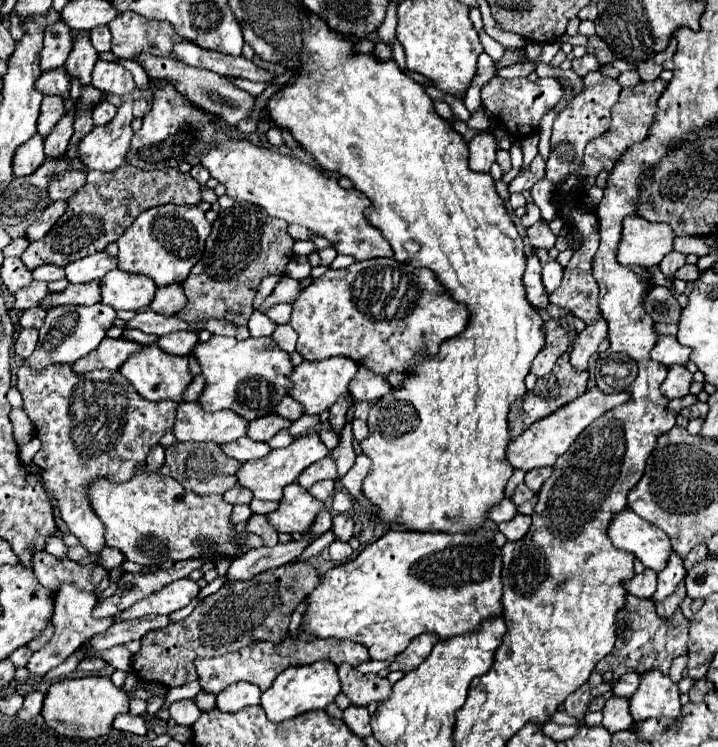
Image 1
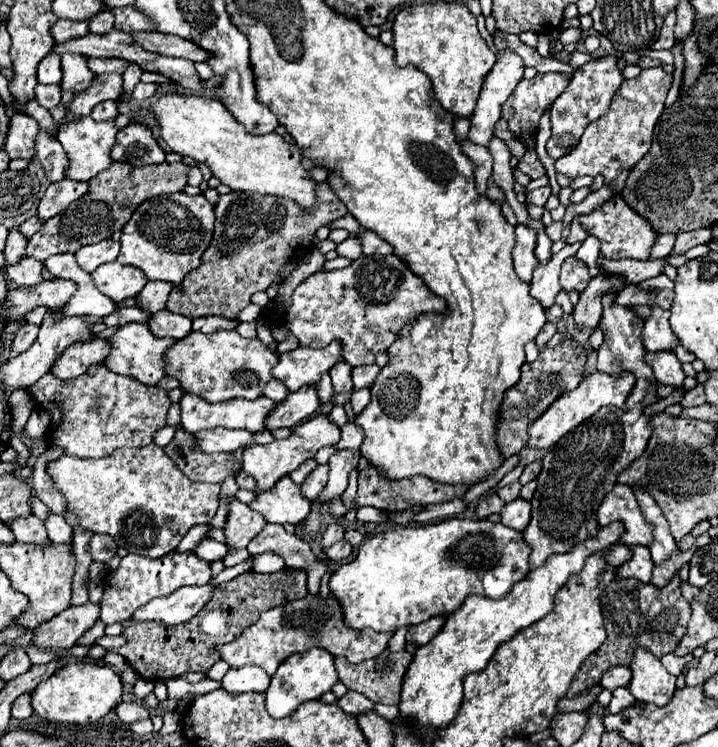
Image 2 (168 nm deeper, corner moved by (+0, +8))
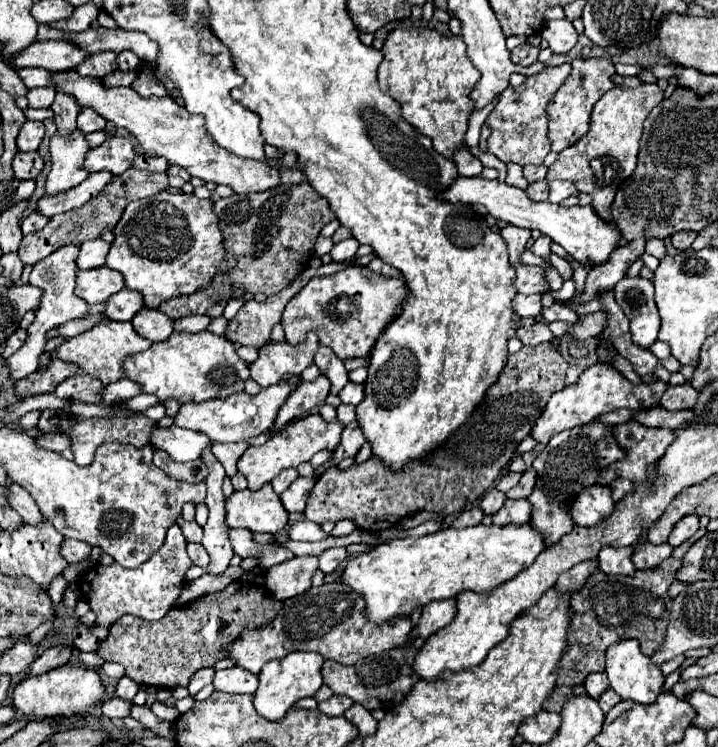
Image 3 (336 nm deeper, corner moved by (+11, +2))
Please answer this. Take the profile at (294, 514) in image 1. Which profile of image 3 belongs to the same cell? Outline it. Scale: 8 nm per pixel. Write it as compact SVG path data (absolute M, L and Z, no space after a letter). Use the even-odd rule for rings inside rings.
M264 484L258 492L246 488L226 498L226 524L230 528L276 534L286 526L286 522L288 512L270 484Z

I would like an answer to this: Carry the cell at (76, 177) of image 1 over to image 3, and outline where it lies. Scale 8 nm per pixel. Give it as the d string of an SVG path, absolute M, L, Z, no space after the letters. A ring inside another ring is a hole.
M26 120L18 132L18 138L16 138L18 150L20 152L34 152L34 150L38 150L42 138L44 138L44 124Z

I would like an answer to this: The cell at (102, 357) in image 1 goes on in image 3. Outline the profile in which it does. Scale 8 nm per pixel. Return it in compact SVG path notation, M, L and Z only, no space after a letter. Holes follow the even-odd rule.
M52 358L52 362L46 368L36 370L34 374L22 378L20 382L14 384L16 398L28 398L28 396L38 396L38 394L52 394L60 382L66 378L74 376L76 366L70 362L60 362L58 358Z

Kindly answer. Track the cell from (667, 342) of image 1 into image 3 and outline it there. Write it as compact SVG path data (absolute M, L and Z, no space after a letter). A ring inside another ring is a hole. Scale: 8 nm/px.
M624 276L616 288L616 302L624 310L624 314L630 320L630 332L632 340L642 346L650 348L660 330L660 316L654 304L654 286L646 278L628 278Z

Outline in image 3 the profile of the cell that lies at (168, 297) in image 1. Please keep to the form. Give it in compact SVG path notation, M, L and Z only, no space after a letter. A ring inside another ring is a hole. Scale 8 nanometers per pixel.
M122 288L118 294L112 294L112 298L108 298L104 316L110 320L130 320L142 308L144 308L144 302L140 294L136 294L134 290Z

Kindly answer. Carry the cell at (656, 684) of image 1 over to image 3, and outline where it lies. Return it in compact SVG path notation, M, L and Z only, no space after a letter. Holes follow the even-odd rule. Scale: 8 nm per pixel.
M634 638L608 646L608 650L606 650L606 676L608 676L612 690L622 700L634 700L638 704L652 704L664 684L664 674L646 654L642 654L640 644Z

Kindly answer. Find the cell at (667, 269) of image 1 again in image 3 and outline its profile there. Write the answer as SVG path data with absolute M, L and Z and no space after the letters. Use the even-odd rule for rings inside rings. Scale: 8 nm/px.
M676 232L674 236L672 236L672 244L674 244L674 248L678 248L678 250L686 250L686 248L690 248L692 246L692 242L694 242L694 238L696 238L696 232Z

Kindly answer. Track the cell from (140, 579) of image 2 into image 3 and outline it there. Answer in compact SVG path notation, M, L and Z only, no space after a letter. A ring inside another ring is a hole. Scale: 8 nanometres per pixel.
M178 524L168 528L166 540L158 552L152 554L150 560L140 564L138 568L124 568L118 562L110 566L94 566L80 580L80 592L90 602L92 612L98 614L96 624L110 628L120 616L134 614L142 620L160 620L176 602L184 588L184 572L192 566L192 560L186 554L186 538Z

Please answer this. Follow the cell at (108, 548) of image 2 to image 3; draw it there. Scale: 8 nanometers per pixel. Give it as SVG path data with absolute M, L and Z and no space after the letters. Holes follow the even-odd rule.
M64 538L62 544L60 544L60 554L62 554L62 558L64 558L68 564L72 564L72 562L80 562L80 560L84 560L84 558L88 556L90 548L92 548L92 546L88 546L86 542Z

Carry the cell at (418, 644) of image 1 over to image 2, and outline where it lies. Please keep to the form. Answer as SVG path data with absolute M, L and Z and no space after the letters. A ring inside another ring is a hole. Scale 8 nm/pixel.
M435 616L435 620L427 620L423 624L415 624L407 630L407 644L415 644L415 646L423 646L427 644L445 624L443 616Z

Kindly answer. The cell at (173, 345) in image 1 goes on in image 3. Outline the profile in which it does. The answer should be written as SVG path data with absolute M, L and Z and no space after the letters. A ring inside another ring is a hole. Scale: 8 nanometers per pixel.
M142 308L132 318L132 326L140 336L148 338L150 342L162 342L174 332L172 320L164 312L152 308Z

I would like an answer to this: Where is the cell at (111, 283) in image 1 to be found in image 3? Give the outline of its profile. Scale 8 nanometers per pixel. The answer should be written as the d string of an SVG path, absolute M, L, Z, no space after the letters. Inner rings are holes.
M108 266L92 268L92 270L78 270L76 296L86 300L88 304L106 302L112 294L120 292L122 288L124 288L122 274Z

